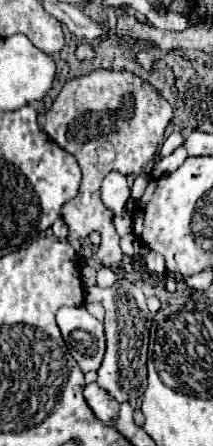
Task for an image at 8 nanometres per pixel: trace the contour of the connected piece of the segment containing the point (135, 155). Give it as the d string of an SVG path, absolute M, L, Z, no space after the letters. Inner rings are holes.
M108 69L90 71L88 75L66 81L52 107L46 111L44 131L62 149L74 153L82 169L78 195L62 207L64 223L70 229L68 237L80 239L88 237L92 231L100 231L102 256L97 257L112 269L122 267L124 253L118 245L120 237L112 225L114 213L102 205L100 183L108 171L120 171L124 175L140 173L140 169L154 159L158 145L164 141L164 131L170 119L170 103L162 99L152 85L144 83L130 71Z

